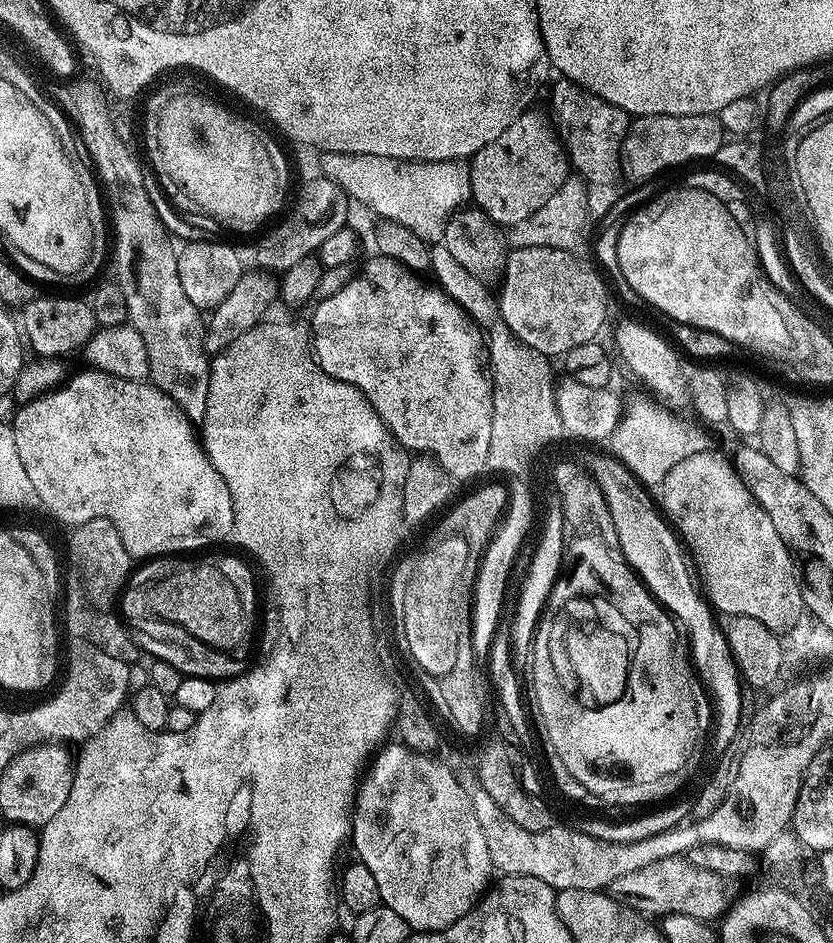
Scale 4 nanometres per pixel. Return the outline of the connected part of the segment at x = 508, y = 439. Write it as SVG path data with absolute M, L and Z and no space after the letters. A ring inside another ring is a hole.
M504 320L503 322L500 323L500 326L502 326L502 332L492 332L492 330L488 331L487 333L485 333L485 339L486 339L486 360L488 363L488 369L489 369L489 373L490 373L490 379L493 383L493 389L492 389L492 411L493 411L493 415L492 415L492 426L491 426L491 442L490 442L490 450L487 451L487 469L490 469L491 471L496 470L498 468L504 468L505 475L508 475L508 478L518 478L518 482L520 483L520 486L525 486L524 490L528 490L528 486L530 486L530 488L532 488L532 479L533 479L533 475L532 475L532 471L530 471L530 462L532 462L532 456L534 456L534 454L536 454L536 456L540 456L540 452L542 452L542 448L546 448L546 446L544 446L544 444L546 444L546 442L548 442L548 440L550 440L550 438L552 438L552 436L556 436L556 434L558 434L558 420L559 418L556 418L556 410L554 410L554 395L553 395L553 391L552 391L552 386L556 383L556 378L555 376L552 376L552 366L551 364L553 364L551 362L551 359L547 356L542 355L542 353L538 350L534 350L534 348L532 346L528 346L526 343L522 342L516 335L514 335L514 333L510 330L510 328L508 326L506 326ZM534 410L536 410L536 414L542 414L542 418L540 418L540 422L536 421L536 428L534 428L534 421L531 420L531 418L528 418L529 415L531 415L531 413L534 412Z

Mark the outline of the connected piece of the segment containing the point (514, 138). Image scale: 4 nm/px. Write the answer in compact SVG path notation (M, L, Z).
M536 110L523 112L518 122L506 126L490 146L482 146L470 158L471 199L497 226L511 226L530 218L550 194L564 185L564 179L570 174L559 135L545 117L544 120Z

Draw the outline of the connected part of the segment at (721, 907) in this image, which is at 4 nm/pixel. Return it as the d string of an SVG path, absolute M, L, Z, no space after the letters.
M671 856L650 866L644 866L634 874L626 874L612 884L610 892L611 895L623 900L628 907L648 918L686 914L690 918L712 922L725 911L729 903L728 896L724 893L724 884L725 877L705 868L695 868L684 856Z

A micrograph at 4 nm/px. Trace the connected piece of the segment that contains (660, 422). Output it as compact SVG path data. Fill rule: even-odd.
M659 403L638 404L627 411L621 419L620 426L612 437L619 449L627 451L630 458L629 473L637 476L644 484L663 485L666 474L678 466L678 462L686 462L694 454L705 451L705 438L692 424L679 420L679 415Z

